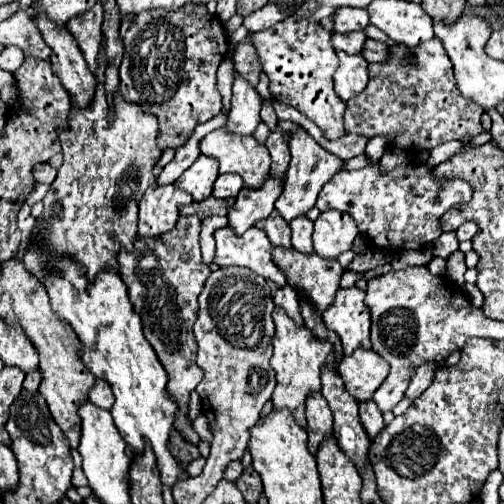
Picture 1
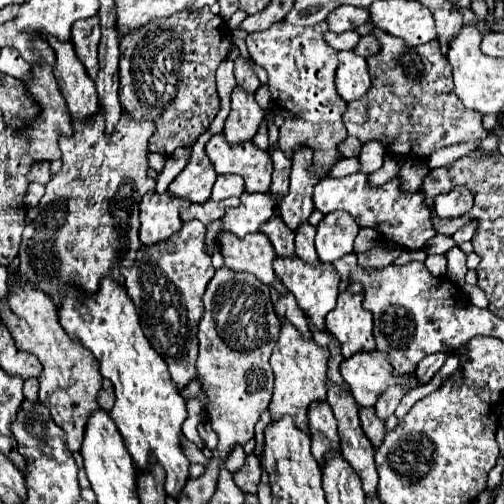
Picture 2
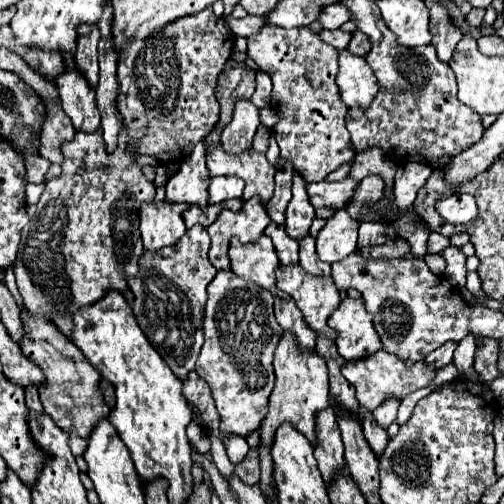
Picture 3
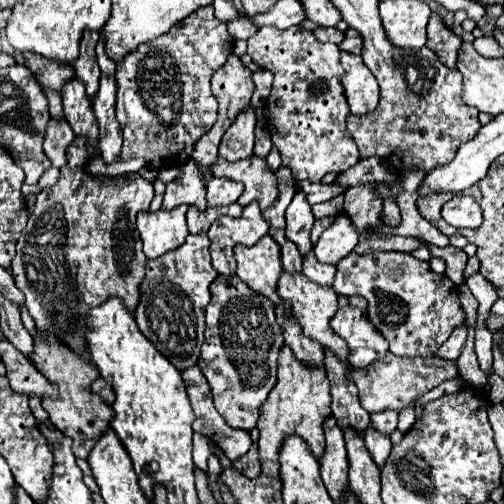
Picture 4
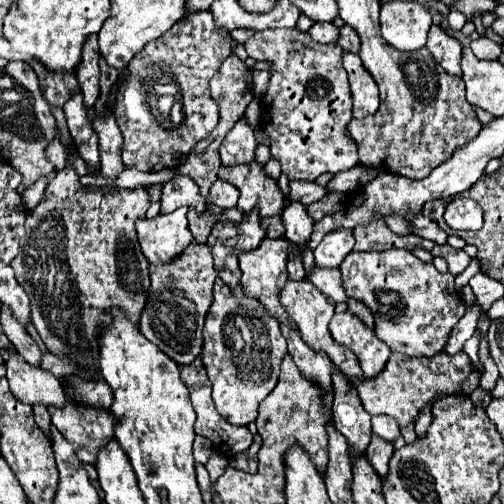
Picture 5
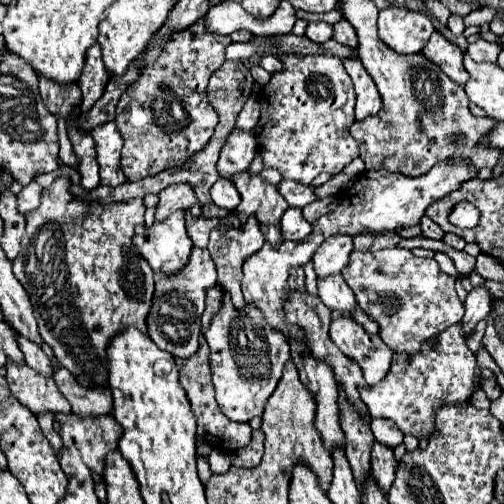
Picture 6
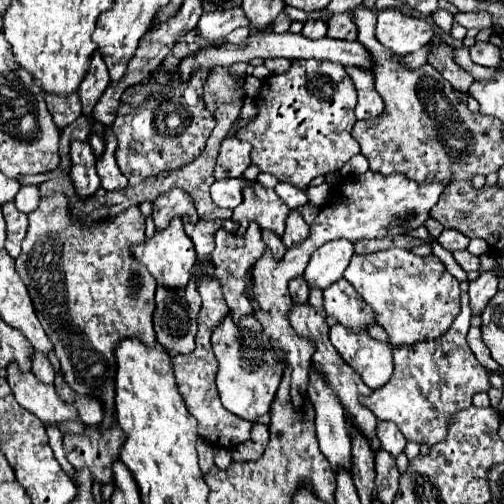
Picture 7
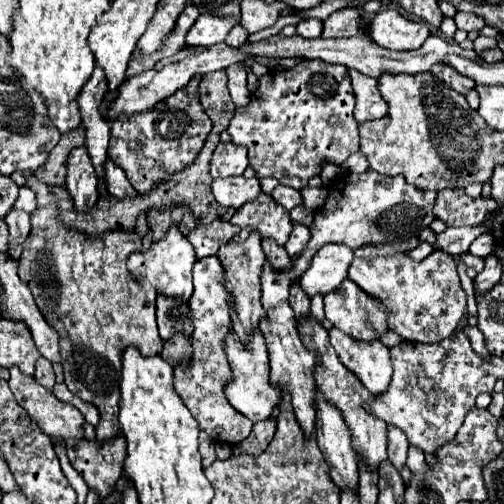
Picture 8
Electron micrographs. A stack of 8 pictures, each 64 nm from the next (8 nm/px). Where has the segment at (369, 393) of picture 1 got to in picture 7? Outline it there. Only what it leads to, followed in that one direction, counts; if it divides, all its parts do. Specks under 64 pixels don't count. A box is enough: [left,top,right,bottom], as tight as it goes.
[364,292,494,444]

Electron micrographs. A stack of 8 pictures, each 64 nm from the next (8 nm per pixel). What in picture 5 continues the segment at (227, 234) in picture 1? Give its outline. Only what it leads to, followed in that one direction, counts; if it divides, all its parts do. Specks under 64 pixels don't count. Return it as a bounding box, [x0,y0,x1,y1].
[240,238,302,320]

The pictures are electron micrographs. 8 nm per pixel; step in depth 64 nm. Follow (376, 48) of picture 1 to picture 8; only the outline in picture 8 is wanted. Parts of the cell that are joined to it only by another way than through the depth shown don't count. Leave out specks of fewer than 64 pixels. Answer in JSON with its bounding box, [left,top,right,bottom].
[322,8,360,38]

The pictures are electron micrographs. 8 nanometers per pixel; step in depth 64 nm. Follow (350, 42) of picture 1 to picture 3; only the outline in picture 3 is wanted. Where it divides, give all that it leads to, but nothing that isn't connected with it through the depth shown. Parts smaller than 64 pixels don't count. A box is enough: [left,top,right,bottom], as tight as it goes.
[320,30,350,50]

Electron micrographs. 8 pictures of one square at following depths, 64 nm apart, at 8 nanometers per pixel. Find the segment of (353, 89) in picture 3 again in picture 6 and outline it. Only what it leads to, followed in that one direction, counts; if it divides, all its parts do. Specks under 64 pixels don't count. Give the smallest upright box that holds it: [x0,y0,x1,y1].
[344,60,382,120]

